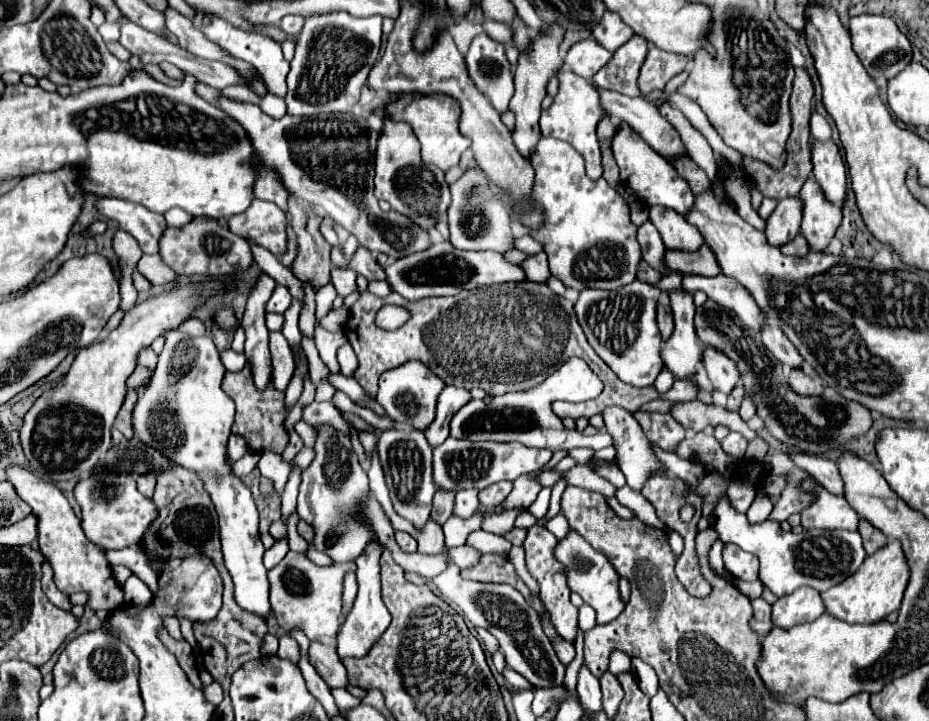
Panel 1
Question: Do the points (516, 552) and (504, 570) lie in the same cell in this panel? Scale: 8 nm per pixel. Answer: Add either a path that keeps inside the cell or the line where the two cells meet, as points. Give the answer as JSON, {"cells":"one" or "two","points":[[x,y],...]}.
{"cells":"two","points":[[508,558],[511,561],[511,563],[513,563],[517,575],[524,581],[524,583],[527,584],[527,587],[530,589],[531,593],[536,596]]}

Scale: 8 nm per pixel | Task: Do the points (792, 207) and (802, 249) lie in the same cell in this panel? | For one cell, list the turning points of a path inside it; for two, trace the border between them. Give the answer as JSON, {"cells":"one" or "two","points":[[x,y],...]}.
{"cells":"two","points":[[781,248],[781,246],[784,246],[786,243],[789,243],[791,240],[794,240],[794,237],[796,237],[798,233],[801,233]]}

